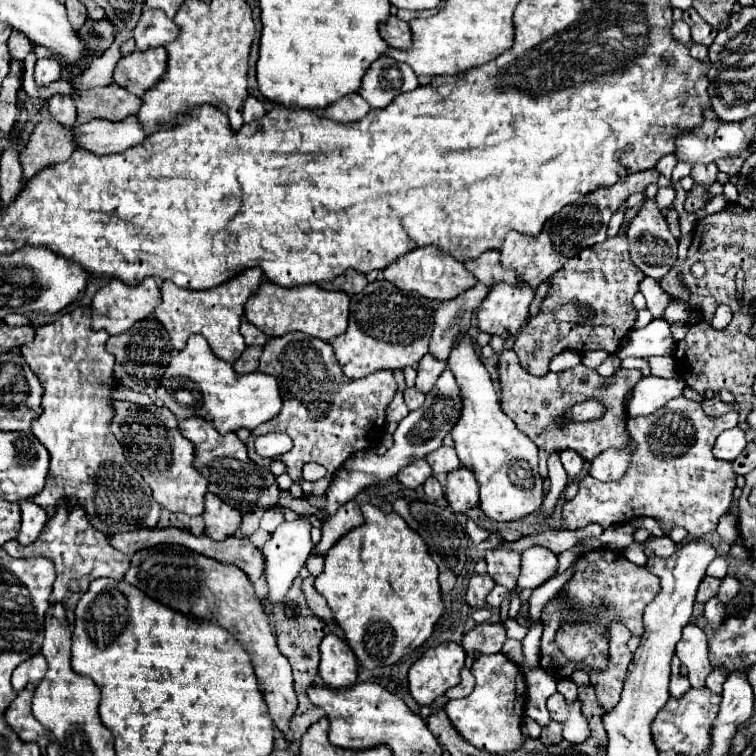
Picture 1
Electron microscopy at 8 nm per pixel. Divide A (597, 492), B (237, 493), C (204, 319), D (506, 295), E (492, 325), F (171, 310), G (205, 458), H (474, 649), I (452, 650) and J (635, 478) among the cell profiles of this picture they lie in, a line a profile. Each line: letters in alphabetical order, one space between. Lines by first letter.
A J
B G
C F
D E
H
I

